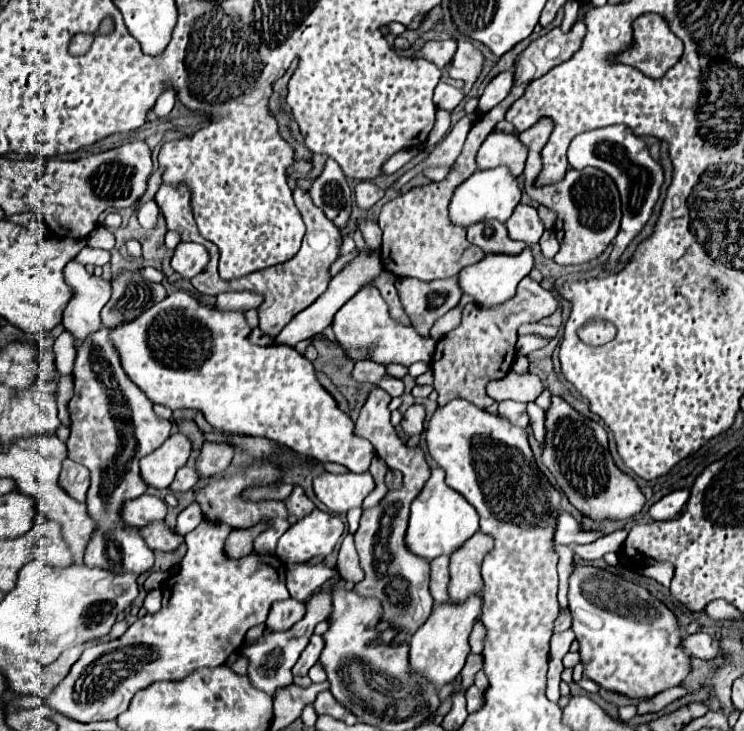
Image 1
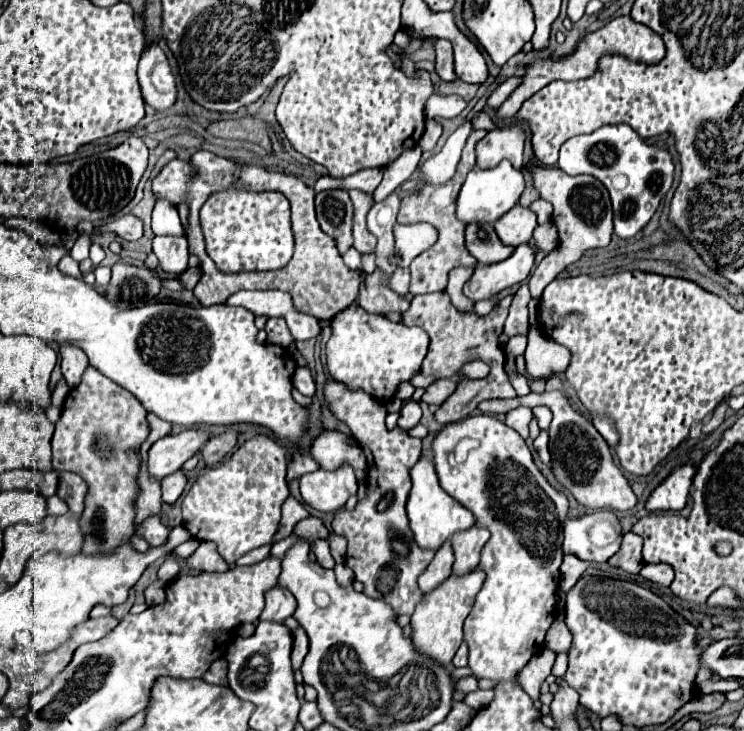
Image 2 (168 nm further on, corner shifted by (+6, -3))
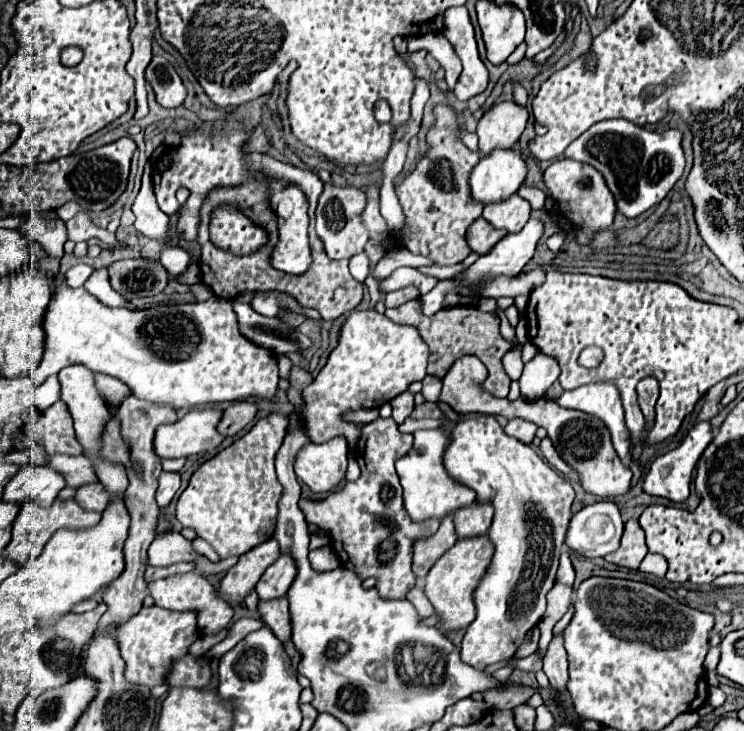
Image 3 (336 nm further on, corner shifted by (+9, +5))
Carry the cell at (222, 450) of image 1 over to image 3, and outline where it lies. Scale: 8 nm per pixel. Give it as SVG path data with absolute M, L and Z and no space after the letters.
M235 402L231 404L225 414L223 420L219 424L219 432L225 436L235 436L241 428L247 426L247 422L251 422L257 414L257 406L251 402Z

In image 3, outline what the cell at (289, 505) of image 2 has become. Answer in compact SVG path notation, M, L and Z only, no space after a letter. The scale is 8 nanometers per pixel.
M377 418L375 422L365 424L355 450L361 476L355 482L345 482L341 490L331 492L323 500L301 500L299 506L307 524L315 524L331 536L341 566L353 570L363 580L367 576L377 578L377 590L383 598L405 598L415 586L415 574L411 572L413 544L421 538L433 536L441 522L439 518L413 522L403 506L395 460L409 452L411 446L413 434L399 432L393 418Z

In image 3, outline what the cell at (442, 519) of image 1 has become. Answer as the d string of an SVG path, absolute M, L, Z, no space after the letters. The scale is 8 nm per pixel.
M417 430L413 448L395 462L399 482L403 486L403 502L413 520L427 520L427 518L443 518L457 508L465 508L475 502L475 494L469 486L453 480L445 466L443 454L449 444L449 436L443 430Z

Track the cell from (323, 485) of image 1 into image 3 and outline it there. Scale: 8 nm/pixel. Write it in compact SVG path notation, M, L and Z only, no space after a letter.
M337 436L325 444L305 444L295 458L295 474L313 492L331 492L345 478L347 440Z

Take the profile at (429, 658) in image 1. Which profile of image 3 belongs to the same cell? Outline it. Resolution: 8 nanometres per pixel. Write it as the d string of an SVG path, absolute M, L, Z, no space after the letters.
M485 534L473 536L473 538L461 538L429 570L429 574L425 578L425 582L427 582L425 594L431 600L431 604L435 606L435 612L441 616L447 632L467 628L473 622L473 618L475 618L473 592L479 586L481 578L485 576L485 572L491 564L491 558L493 558L493 544Z

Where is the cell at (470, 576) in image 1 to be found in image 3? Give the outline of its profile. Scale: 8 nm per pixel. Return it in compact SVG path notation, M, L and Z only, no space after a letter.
M473 502L471 506L465 506L453 514L455 520L455 530L459 538L469 538L469 536L479 536L487 534L493 518L493 506L491 504L479 504Z

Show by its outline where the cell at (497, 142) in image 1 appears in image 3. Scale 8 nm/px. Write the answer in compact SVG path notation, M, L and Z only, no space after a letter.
M497 102L477 124L479 150L487 156L493 148L511 148L525 130L527 110L515 102Z

